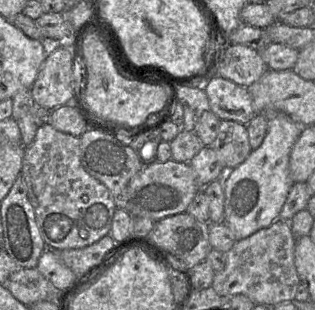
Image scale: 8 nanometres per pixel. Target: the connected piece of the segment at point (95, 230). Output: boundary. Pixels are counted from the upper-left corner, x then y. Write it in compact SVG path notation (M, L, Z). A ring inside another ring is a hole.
M44 123L38 128L33 142L25 148L21 173L40 234L48 249L84 248L109 235L117 207L108 188L82 166L80 137L60 132L49 123Z

